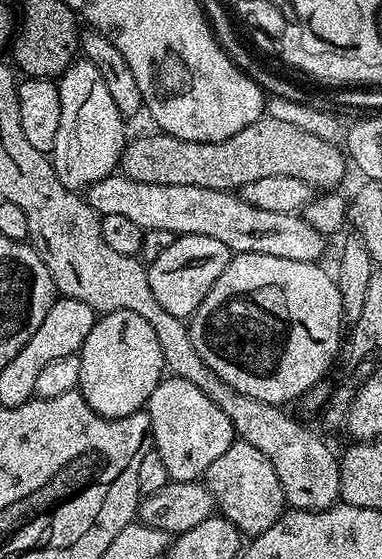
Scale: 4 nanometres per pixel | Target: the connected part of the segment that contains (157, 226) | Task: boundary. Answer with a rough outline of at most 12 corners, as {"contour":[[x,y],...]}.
{"contour":[[89,185],[95,213],[145,231],[210,235],[237,253],[319,262],[325,234],[300,213],[262,211],[235,192]]}

